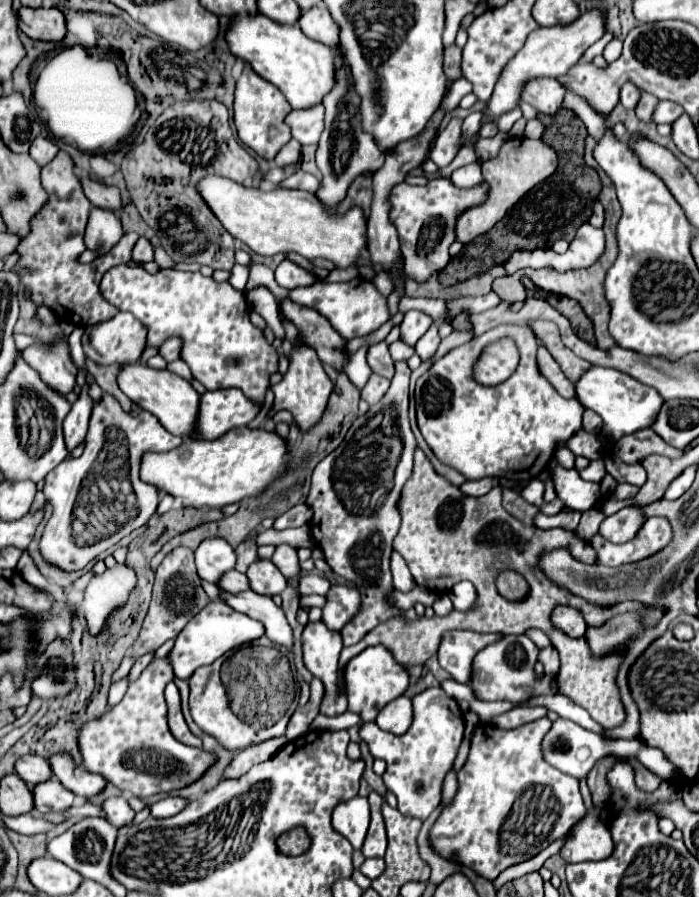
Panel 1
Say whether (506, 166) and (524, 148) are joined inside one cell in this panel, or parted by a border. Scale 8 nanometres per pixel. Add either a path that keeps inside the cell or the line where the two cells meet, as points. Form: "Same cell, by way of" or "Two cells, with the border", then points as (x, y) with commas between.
Same cell, by way of (516, 167)

